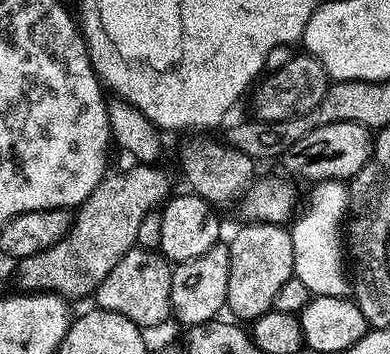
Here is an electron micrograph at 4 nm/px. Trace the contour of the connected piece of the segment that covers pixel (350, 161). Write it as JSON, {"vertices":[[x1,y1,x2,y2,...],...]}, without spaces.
{"vertices":[[334,122,326,126,318,126,310,130,290,150,286,150,282,157,283,171,291,177,305,176,308,182,321,180,351,181,352,177,366,166,366,162,372,157,372,145,374,136,367,128,354,122]]}

